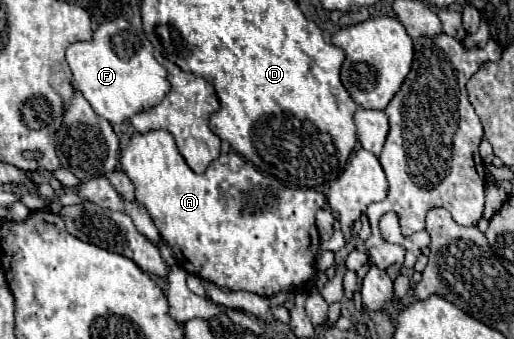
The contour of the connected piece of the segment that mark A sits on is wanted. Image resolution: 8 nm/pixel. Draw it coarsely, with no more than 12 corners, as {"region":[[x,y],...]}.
{"region":[[167,130],[121,170],[175,264],[219,288],[309,290],[313,188],[235,152],[195,174]]}

